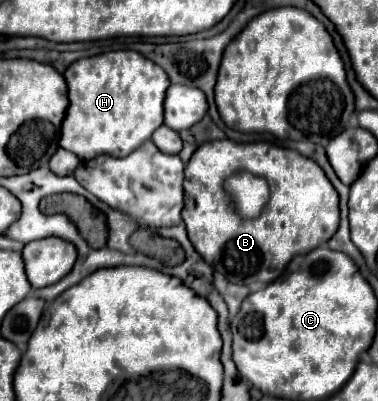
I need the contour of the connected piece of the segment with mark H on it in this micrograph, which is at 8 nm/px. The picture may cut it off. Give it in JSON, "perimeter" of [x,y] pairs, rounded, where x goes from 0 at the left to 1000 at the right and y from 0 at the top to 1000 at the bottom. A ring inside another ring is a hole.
{"perimeter":[[[296,125],[217,145],[169,180],[180,209],[180,274],[164,304],[159,369],[196,379],[212,399],[265,384],[339,389],[434,304],[434,239],[450,200],[439,180],[354,125]]]}

